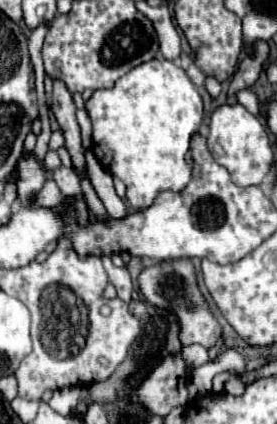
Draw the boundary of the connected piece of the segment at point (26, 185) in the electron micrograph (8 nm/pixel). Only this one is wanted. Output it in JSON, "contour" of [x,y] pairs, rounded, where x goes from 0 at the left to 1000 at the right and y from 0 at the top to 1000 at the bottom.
{"contour":[[[123,358],[79,368],[58,392],[58,443],[65,443],[65,472],[94,472],[108,486],[130,453],[159,439],[173,401],[130,377]]]}

